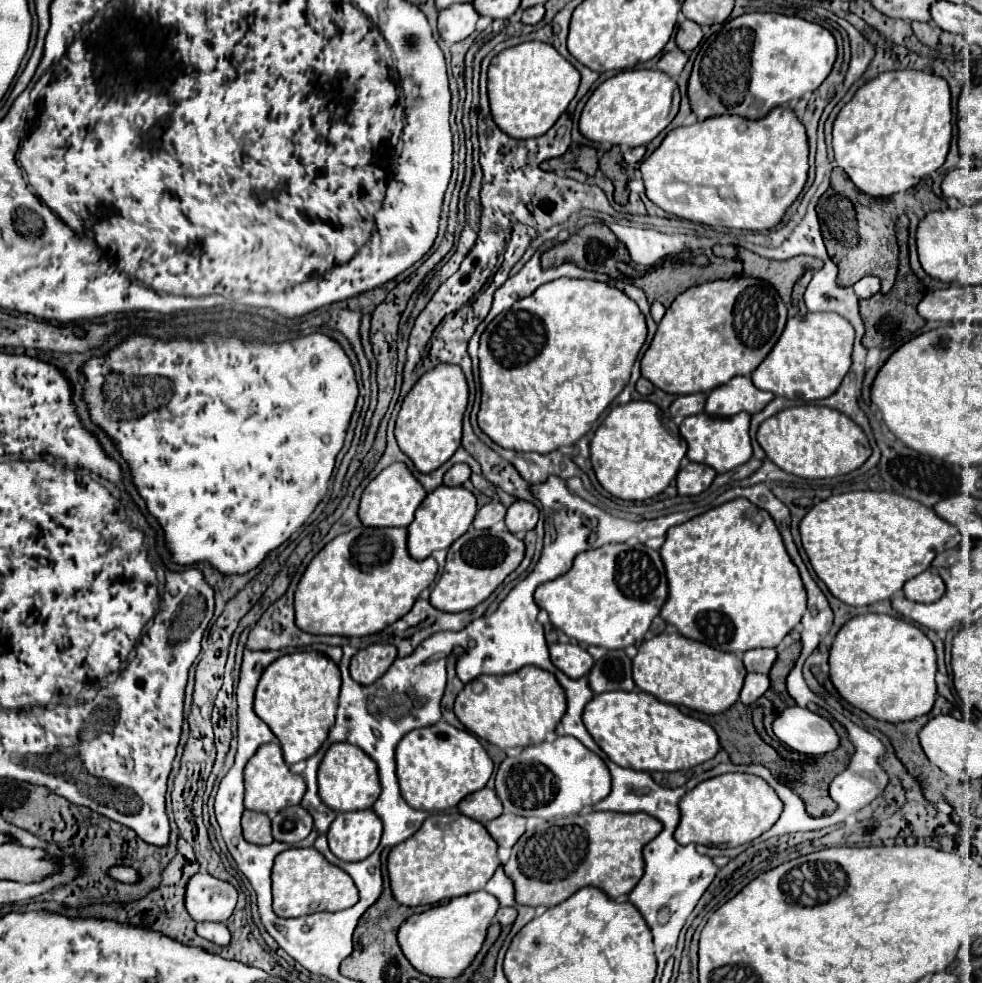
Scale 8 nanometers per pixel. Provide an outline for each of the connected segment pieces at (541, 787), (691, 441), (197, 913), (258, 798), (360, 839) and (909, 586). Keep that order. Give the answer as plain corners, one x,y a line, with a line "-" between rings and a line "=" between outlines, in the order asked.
555,729
544,742
524,748
518,756
504,758
498,766
496,794
504,812
538,818
566,816
576,814
582,806
596,804
610,794
610,772
602,758
572,736
557,736
=
702,412
696,416
684,418
684,422
680,424
680,434
688,442
686,456
690,462
708,464
718,474
722,474
722,472
728,472
728,470
750,460
752,444
750,444
748,428
750,428
750,414
740,412
732,418
716,418
716,416
=
196,872
184,894
184,906
196,922
226,922
236,906
236,888
206,872
=
264,744
256,750
256,754
248,760
244,768
244,806
254,812
278,812
286,806
300,804
306,792
304,778
300,774
292,774
288,764
282,758
282,750
278,744
=
372,810
336,814
328,832
332,854
344,862
368,858
380,844
382,822
=
930,570
908,580
902,588
902,592
908,600
924,602
924,604
930,604
930,602
936,602
938,598
942,598
944,590
946,590
946,586
944,586
942,578
936,572
930,572

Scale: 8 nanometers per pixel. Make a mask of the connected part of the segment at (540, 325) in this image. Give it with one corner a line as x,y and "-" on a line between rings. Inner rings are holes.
560,278
554,282
548,282
540,286
534,294
528,298
518,300
510,310
504,314
498,314
482,332
480,336
480,348
478,348
478,360
480,360
480,412
478,412
478,426
480,430
498,446
504,446
508,450
516,452
552,452
560,446
572,446
576,440
580,440
590,426
598,420
598,416
608,408
608,404
622,392
622,388
628,384
632,364
646,340
646,320
642,312
638,310
636,302
632,302
624,292
620,292
614,286
596,282
596,280
572,280
572,278

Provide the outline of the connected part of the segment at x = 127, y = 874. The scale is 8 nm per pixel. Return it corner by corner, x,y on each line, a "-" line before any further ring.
112,866
108,870
108,876
112,876
114,880
120,880
120,882
136,882
138,880
138,872
130,866

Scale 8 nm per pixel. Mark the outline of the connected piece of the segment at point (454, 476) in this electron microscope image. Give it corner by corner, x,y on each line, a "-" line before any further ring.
454,464
446,474
444,474
444,484
446,486
462,486
470,478
470,466
468,464

